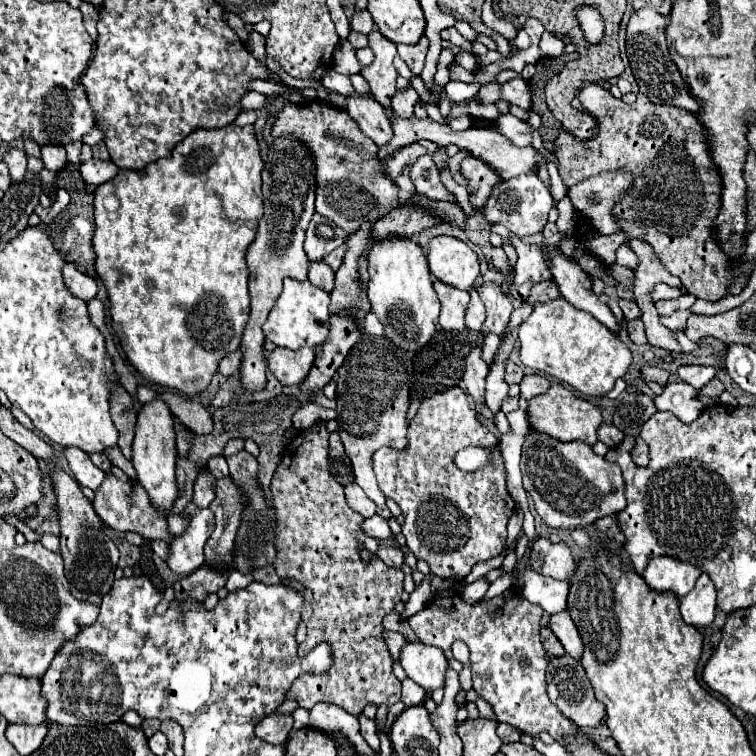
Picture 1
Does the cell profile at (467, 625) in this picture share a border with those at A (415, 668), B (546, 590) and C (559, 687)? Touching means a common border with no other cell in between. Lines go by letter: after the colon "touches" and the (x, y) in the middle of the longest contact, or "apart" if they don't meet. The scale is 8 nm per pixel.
A: touches (438, 649)
B: touches (529, 601)
C: touches (555, 704)

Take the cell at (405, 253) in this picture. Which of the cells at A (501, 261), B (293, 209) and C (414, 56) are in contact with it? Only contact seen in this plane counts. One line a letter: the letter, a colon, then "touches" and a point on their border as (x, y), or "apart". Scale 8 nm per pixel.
A: apart
B: apart
C: apart

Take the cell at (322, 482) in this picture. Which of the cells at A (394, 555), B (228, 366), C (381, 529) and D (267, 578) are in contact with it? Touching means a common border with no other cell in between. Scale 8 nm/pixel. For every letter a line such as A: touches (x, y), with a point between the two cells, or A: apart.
A: touches (383, 560)
B: apart
C: touches (366, 532)
D: touches (277, 571)

